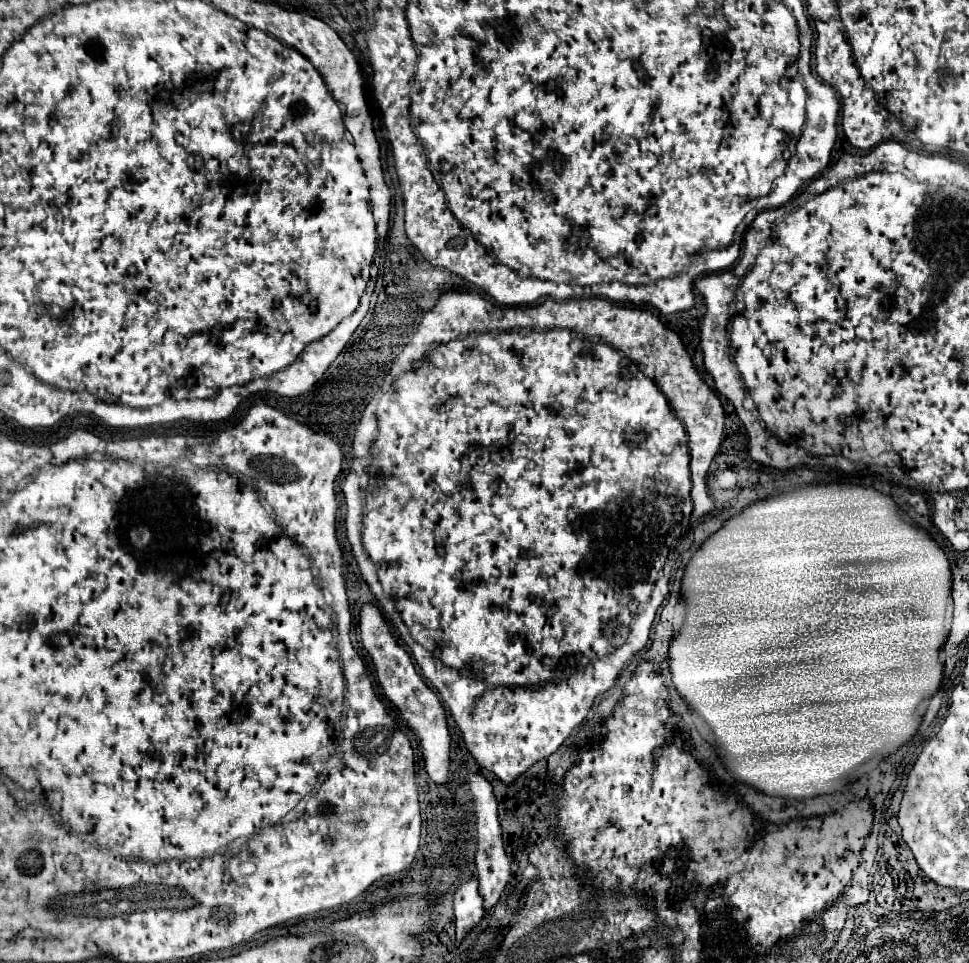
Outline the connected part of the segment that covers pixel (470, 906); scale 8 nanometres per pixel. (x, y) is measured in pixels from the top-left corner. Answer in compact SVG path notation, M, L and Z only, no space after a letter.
M465 878L453 898L457 944L479 924L483 918L483 900L479 898L479 884L475 878Z

